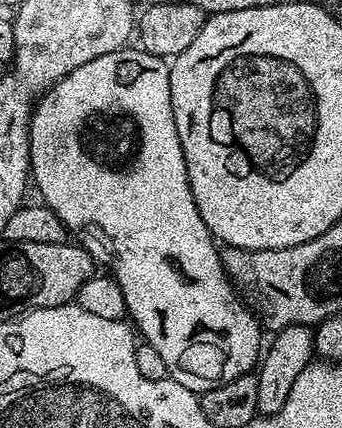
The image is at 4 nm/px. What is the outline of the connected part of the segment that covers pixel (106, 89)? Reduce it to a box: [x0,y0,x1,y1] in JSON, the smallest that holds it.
[30,46,261,394]

